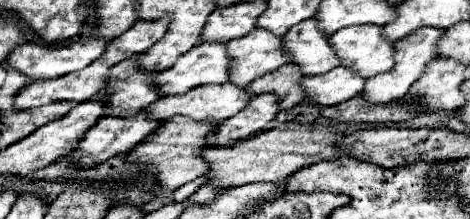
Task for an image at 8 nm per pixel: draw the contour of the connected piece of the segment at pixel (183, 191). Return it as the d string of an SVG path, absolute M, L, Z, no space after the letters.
M205 176L203 178L197 178L197 180L193 180L191 182L187 182L187 184L183 184L183 186L179 186L175 192L173 192L173 200L175 202L179 202L179 200L183 200L183 198L189 198L199 186L203 186L205 184Z

